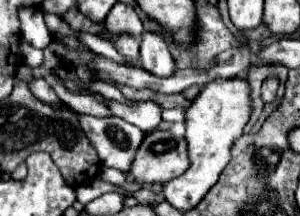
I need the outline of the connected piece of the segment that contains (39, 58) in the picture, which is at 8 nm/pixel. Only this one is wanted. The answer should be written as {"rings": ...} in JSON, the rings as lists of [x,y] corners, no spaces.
{"rings":[[[22,42],[22,44],[20,44],[20,52],[22,52],[24,62],[26,62],[28,66],[38,68],[38,66],[44,64],[44,52],[42,52],[42,50],[36,50],[36,48],[32,48],[32,46],[28,46],[28,42]]]}

